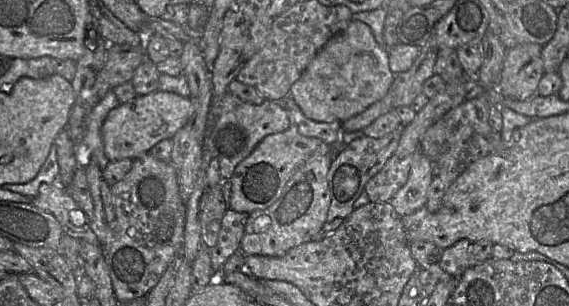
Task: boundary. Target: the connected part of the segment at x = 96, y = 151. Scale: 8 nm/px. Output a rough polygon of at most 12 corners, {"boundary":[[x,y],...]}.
{"boundary":[[110,90],[87,117],[77,145],[79,165],[102,170],[105,156],[101,128],[119,104]]}

